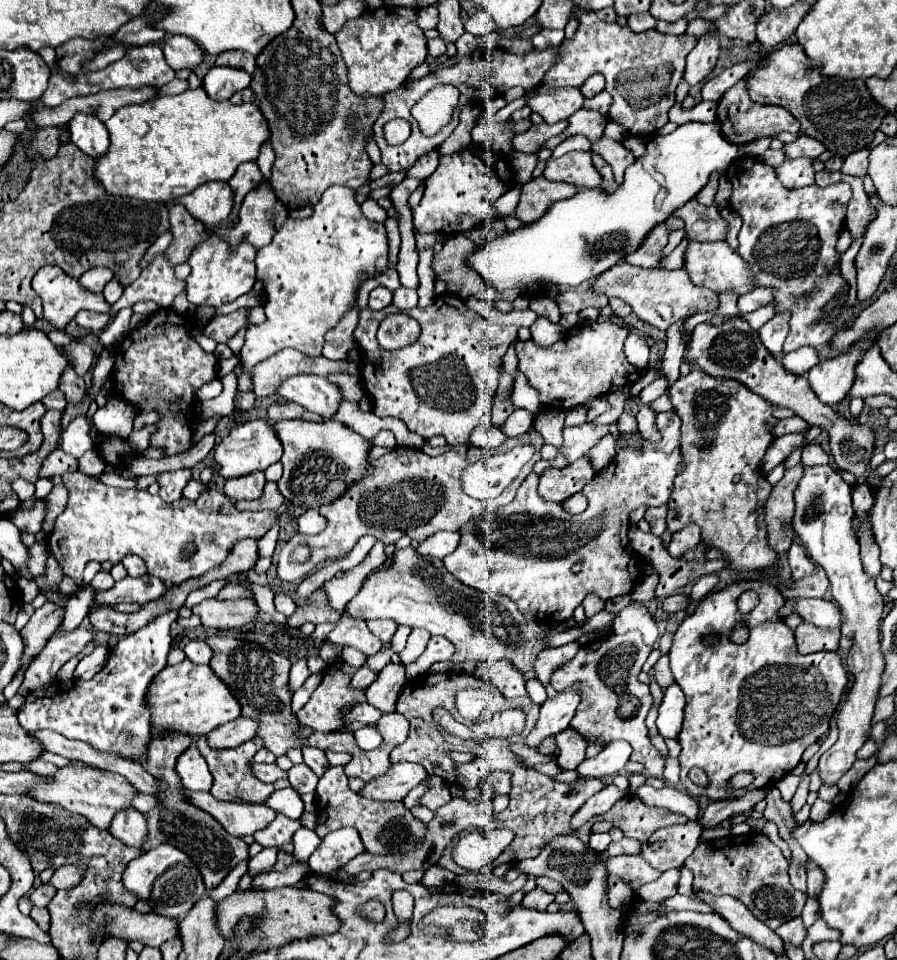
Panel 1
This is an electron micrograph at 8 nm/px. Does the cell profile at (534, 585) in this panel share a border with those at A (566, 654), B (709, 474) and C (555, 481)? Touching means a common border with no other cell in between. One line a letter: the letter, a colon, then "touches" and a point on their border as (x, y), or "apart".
A: apart
B: touches (681, 453)
C: touches (543, 498)

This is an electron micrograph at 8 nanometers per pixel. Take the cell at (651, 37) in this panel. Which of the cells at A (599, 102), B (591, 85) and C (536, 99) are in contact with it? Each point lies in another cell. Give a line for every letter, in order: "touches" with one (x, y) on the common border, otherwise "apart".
A: touches (611, 100)
B: touches (591, 75)
C: touches (562, 86)

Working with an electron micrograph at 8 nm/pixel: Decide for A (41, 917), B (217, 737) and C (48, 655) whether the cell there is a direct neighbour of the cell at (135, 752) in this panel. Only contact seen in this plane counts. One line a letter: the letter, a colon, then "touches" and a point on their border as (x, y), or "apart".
A: apart
B: apart
C: touches (39, 686)

